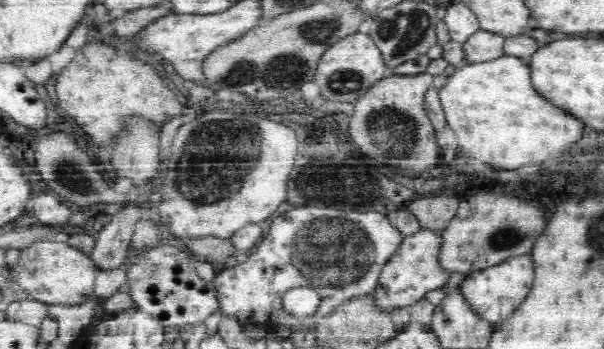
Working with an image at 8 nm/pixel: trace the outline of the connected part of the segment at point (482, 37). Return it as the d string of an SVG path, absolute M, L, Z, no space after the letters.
M479 29L463 43L463 65L502 57L504 42L503 35Z

